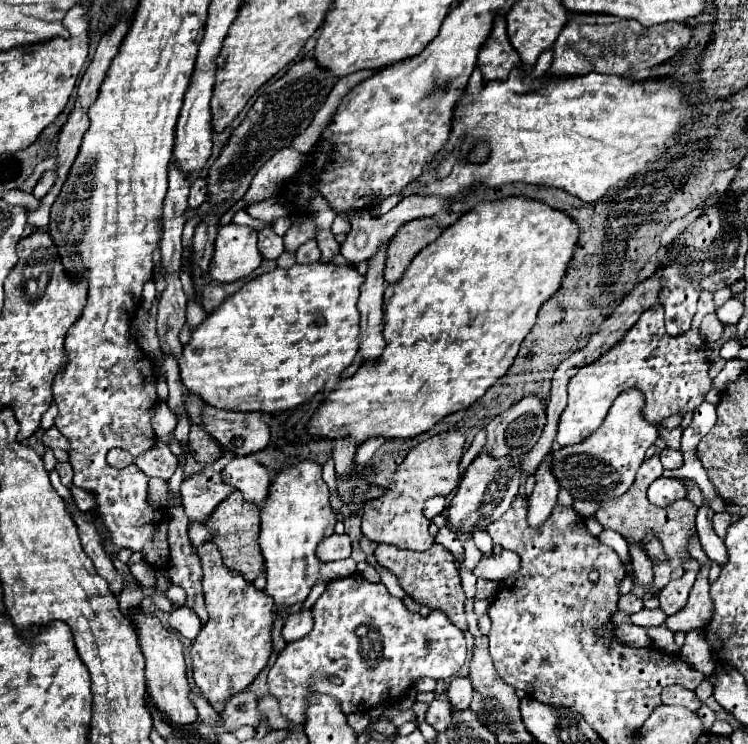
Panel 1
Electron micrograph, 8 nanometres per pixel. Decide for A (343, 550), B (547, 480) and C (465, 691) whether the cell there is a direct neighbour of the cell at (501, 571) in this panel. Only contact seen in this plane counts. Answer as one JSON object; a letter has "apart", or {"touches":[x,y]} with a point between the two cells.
{"A":"apart","B":"apart","C":"apart"}

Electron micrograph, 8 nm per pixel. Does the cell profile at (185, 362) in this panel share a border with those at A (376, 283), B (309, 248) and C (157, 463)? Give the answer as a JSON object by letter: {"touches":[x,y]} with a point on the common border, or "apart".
{"A":{"touches":[359,314]},"B":{"touches":[308,263]},"C":"apart"}

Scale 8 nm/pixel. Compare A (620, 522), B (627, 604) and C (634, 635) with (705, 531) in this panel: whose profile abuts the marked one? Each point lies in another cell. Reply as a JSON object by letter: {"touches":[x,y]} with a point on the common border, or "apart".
{"A":{"touches":[695,520]},"B":"apart","C":"apart"}

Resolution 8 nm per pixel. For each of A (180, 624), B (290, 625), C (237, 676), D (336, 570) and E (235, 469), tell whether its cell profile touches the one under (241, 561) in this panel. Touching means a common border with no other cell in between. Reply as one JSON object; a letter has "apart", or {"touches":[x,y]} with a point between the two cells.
{"A":"apart","B":"apart","C":{"touches":[227,566]},"D":{"touches":[259,542]},"E":{"touches":[246,499]}}

